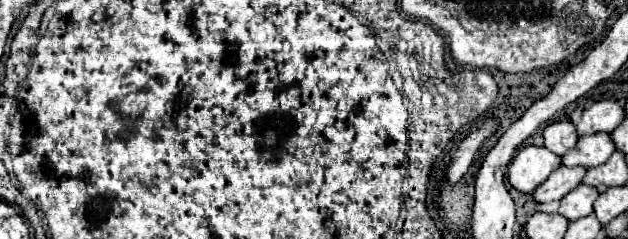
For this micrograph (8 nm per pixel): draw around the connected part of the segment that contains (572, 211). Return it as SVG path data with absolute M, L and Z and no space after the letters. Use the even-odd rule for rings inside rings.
M580 184L576 186L572 192L568 192L562 200L560 200L560 208L558 212L568 218L570 222L572 220L578 220L582 216L588 216L594 212L592 204L594 200L598 198L598 190L592 188L592 186L586 186L586 184Z

